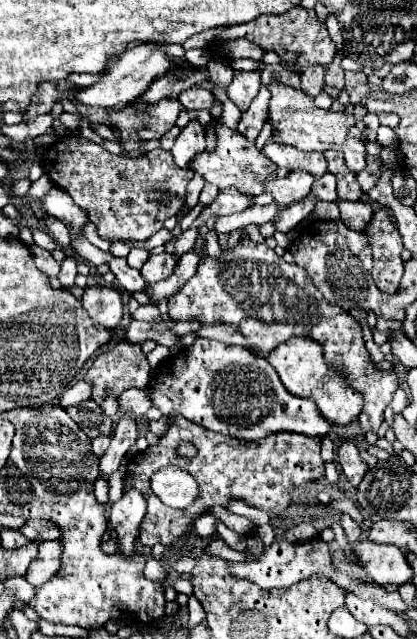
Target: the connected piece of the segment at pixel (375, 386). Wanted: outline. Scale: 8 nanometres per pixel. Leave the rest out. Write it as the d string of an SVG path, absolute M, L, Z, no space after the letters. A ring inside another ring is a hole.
M245 239L231 251L223 251L219 259L205 257L199 263L195 277L169 299L169 317L173 321L197 321L201 325L235 325L249 341L249 347L259 351L261 357L267 357L273 345L283 343L287 337L315 337L315 341L321 341L323 345L327 365L337 373L343 373L345 381L363 395L367 405L359 413L359 424L365 432L379 429L383 411L393 401L393 393L399 387L395 371L383 371L371 361L371 355L365 349L363 327L349 311L327 303L305 269L283 261L283 257L277 257L265 243L251 245L251 241ZM263 277L265 285L261 283Z

